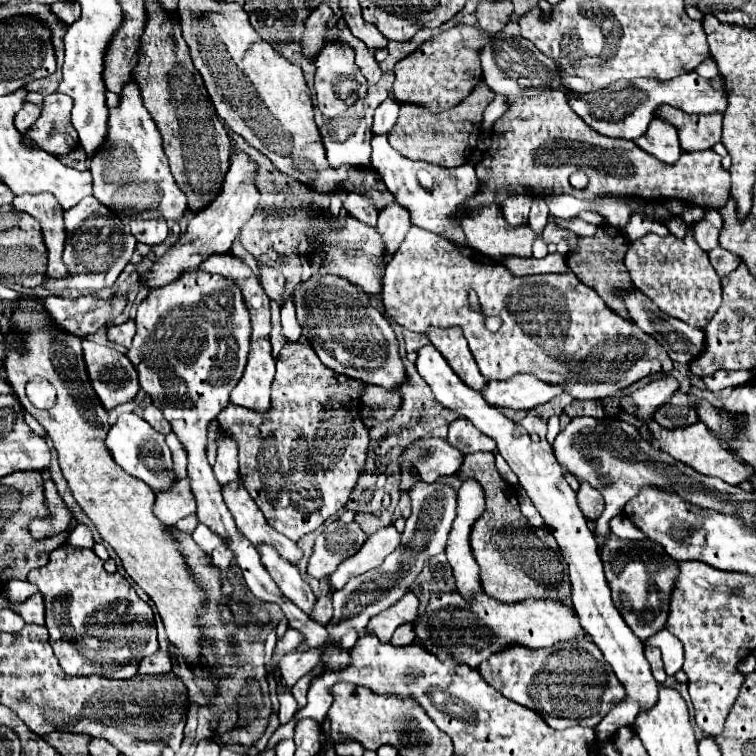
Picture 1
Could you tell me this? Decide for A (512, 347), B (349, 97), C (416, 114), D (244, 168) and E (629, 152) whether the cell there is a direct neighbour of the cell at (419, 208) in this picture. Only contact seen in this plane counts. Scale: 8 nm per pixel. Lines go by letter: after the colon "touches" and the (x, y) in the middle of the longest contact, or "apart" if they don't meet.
A: touches (439, 236)
B: apart
C: touches (422, 160)
D: apart
E: touches (476, 180)

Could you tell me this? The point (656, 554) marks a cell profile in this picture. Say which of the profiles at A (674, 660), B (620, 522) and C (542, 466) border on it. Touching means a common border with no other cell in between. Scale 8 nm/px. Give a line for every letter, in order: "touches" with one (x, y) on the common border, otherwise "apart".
A: touches (655, 634)
B: touches (629, 539)
C: touches (613, 600)

